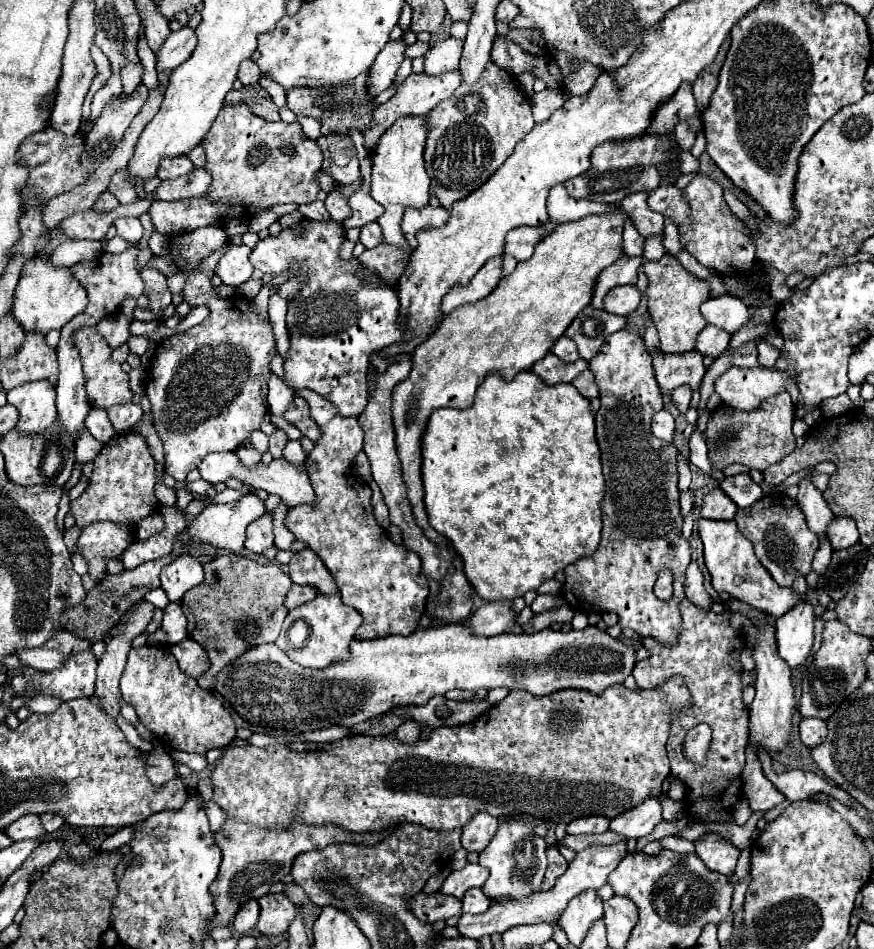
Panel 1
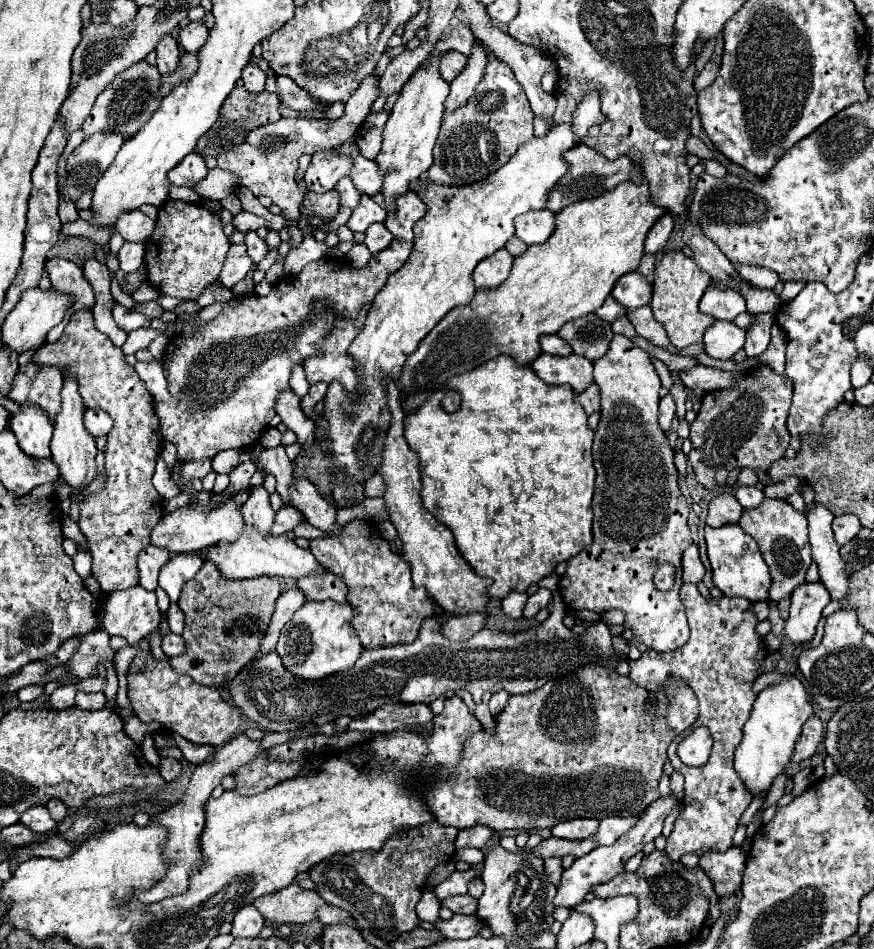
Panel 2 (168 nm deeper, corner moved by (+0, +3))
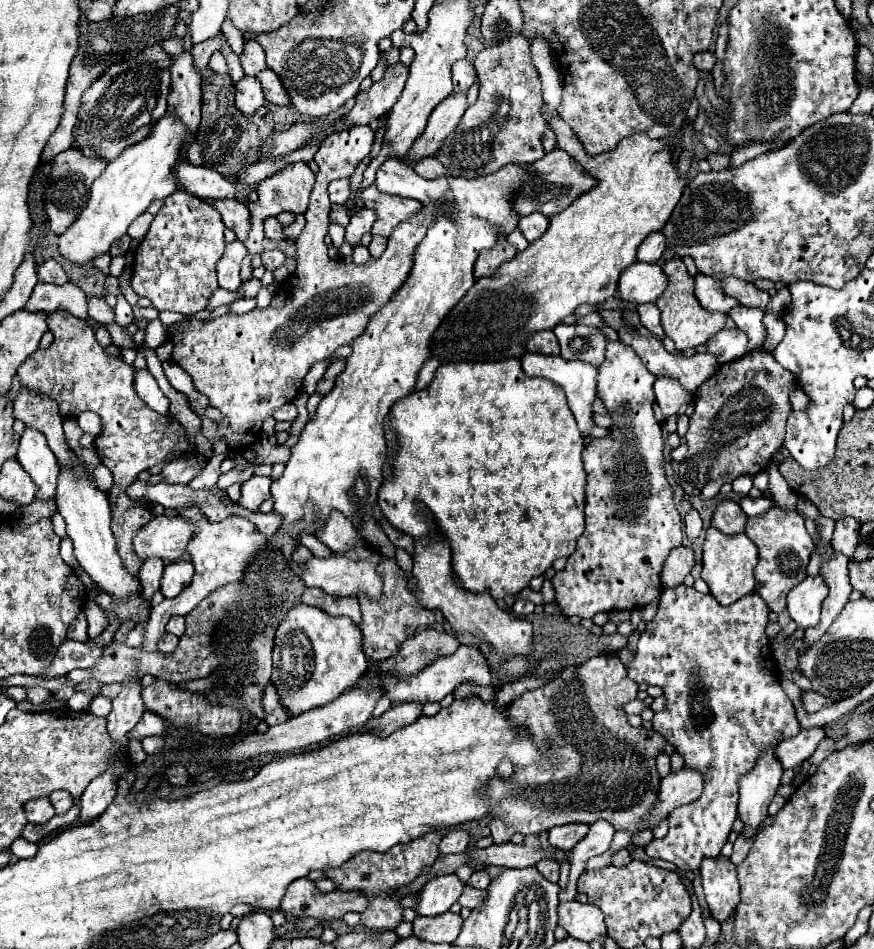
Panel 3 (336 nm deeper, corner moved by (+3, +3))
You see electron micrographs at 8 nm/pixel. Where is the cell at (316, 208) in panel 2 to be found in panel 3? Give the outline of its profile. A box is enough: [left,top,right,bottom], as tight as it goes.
[329,178,349,204]

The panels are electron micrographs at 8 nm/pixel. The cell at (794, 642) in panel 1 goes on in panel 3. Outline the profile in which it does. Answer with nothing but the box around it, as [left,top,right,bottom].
[787,576,827,628]

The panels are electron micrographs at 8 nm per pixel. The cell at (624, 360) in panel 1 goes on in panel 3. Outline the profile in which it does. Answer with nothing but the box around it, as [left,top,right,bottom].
[551,340,683,618]

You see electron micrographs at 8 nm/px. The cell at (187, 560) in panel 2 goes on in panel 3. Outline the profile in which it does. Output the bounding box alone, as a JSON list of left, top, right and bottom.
[161,560,195,598]

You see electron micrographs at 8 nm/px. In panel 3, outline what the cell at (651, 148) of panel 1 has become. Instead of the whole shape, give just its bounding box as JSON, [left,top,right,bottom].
[515,148,597,216]

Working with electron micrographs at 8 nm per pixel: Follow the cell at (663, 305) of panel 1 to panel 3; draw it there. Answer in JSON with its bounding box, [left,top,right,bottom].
[657,258,725,350]

